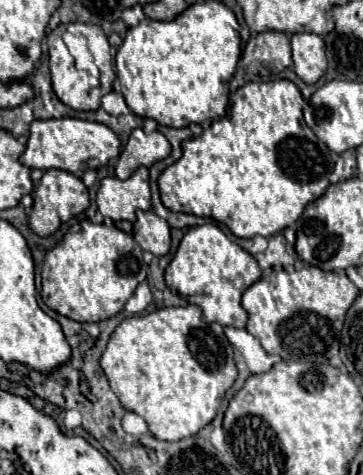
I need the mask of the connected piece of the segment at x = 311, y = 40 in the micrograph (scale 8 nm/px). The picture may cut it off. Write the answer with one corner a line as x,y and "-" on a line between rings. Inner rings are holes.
296,33
290,38
293,69
296,75
312,85
326,73
326,51
320,35

